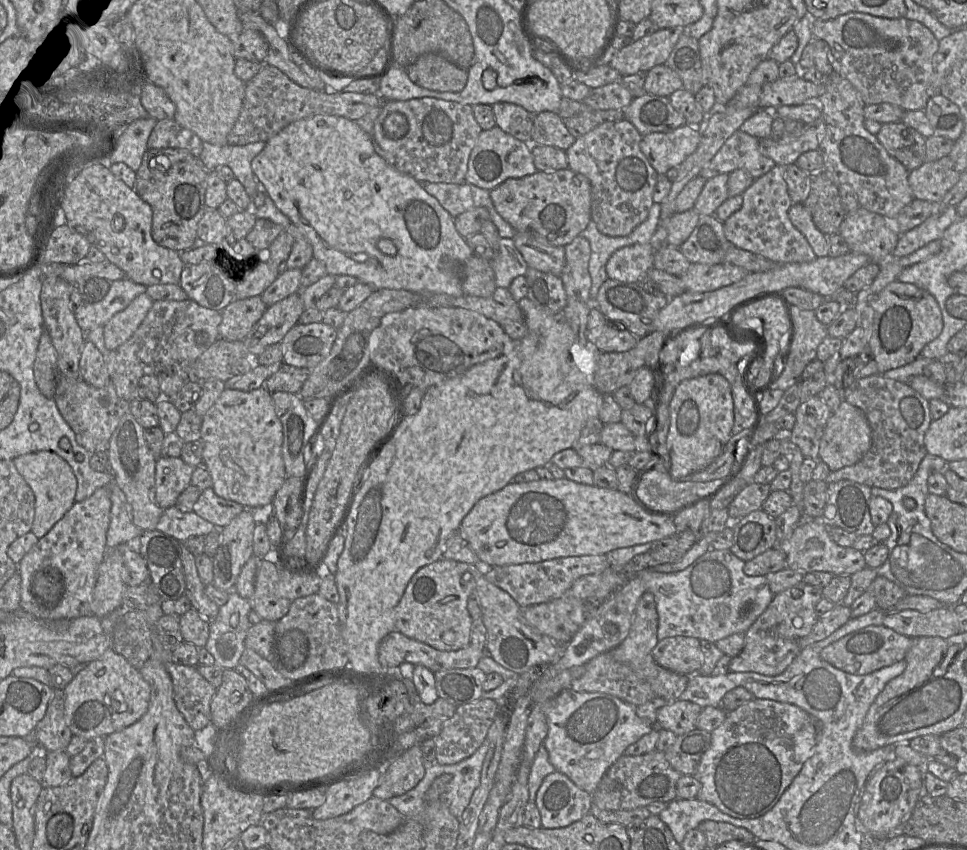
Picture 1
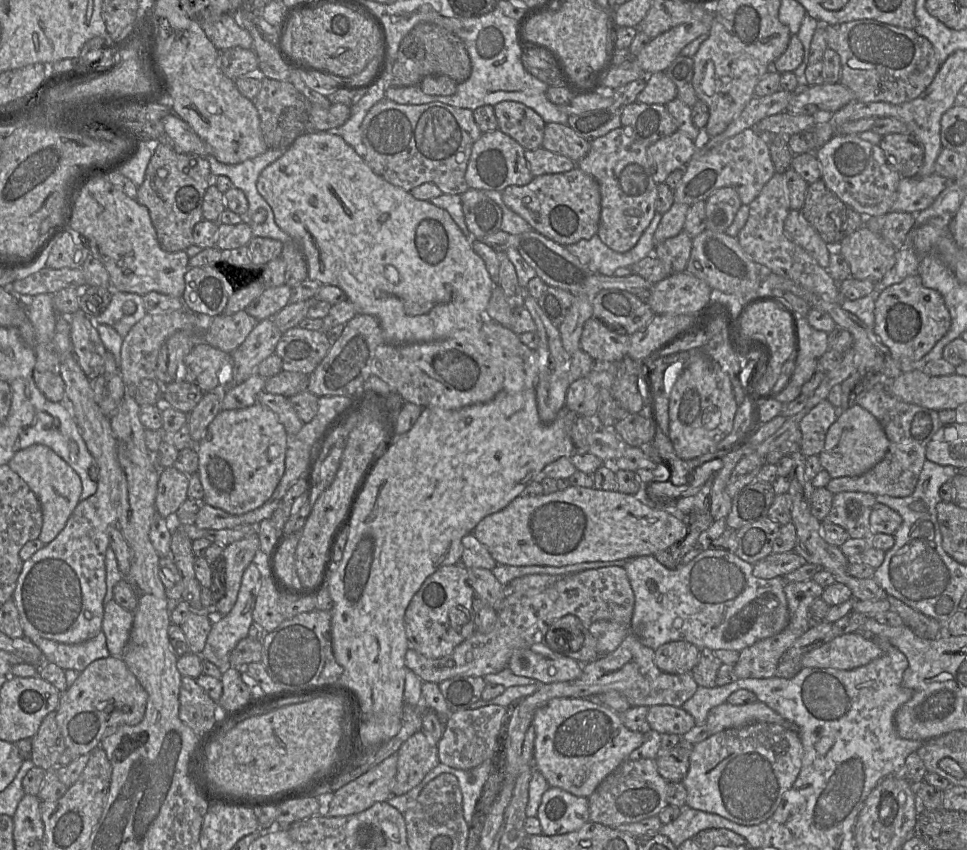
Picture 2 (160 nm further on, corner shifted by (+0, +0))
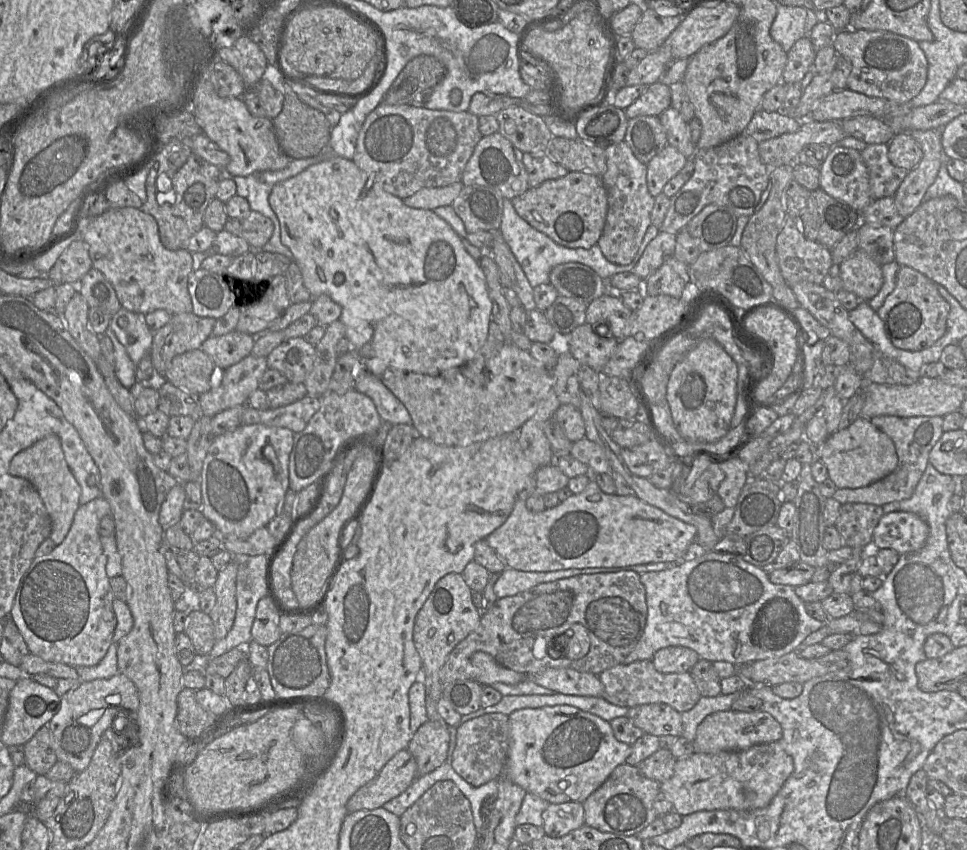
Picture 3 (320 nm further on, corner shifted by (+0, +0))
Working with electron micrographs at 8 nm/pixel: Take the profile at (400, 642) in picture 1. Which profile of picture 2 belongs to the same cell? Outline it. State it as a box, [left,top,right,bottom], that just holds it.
[405,566,635,684]

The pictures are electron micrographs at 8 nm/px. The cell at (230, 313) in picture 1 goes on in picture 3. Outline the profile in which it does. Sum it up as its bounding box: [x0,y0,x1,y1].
[201,330,256,369]

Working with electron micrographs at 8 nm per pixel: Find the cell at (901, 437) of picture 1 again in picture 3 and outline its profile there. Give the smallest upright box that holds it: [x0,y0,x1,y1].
[833,416,944,506]

